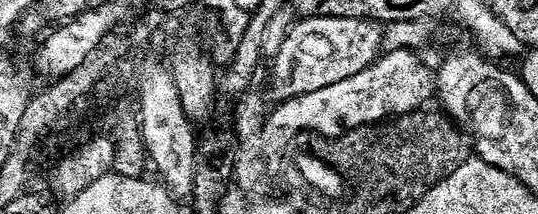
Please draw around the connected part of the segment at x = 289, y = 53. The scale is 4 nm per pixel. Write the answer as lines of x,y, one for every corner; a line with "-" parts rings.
304,16
295,19
279,52
272,58
278,64
288,60
290,68
286,68
286,80
294,80
294,88
278,92
278,102
292,99
290,92
295,96
308,94
341,79
351,78
373,64
384,48
382,32
378,28
381,27
375,21
351,16

